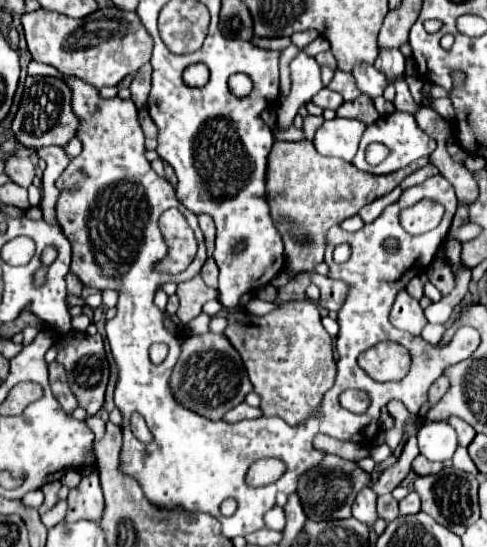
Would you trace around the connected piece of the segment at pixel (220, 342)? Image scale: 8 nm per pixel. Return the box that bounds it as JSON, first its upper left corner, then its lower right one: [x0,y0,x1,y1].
[170,333,252,419]

